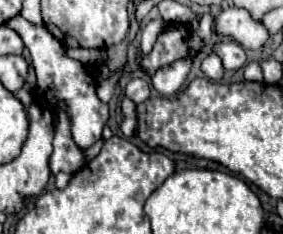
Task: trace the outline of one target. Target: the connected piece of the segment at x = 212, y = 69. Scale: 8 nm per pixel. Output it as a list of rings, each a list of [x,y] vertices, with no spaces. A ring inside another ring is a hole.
[[[207,54],[201,64],[201,70],[209,80],[221,80],[223,76],[223,64],[219,62],[217,54]]]

